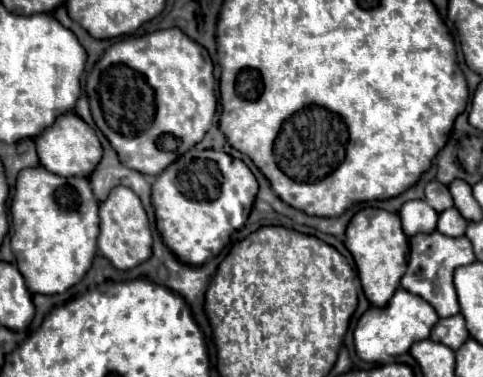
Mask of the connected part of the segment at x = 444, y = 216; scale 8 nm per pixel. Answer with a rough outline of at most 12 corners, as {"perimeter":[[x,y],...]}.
{"perimeter":[[458,209],[440,213],[438,231],[448,237],[462,237],[466,219]]}

